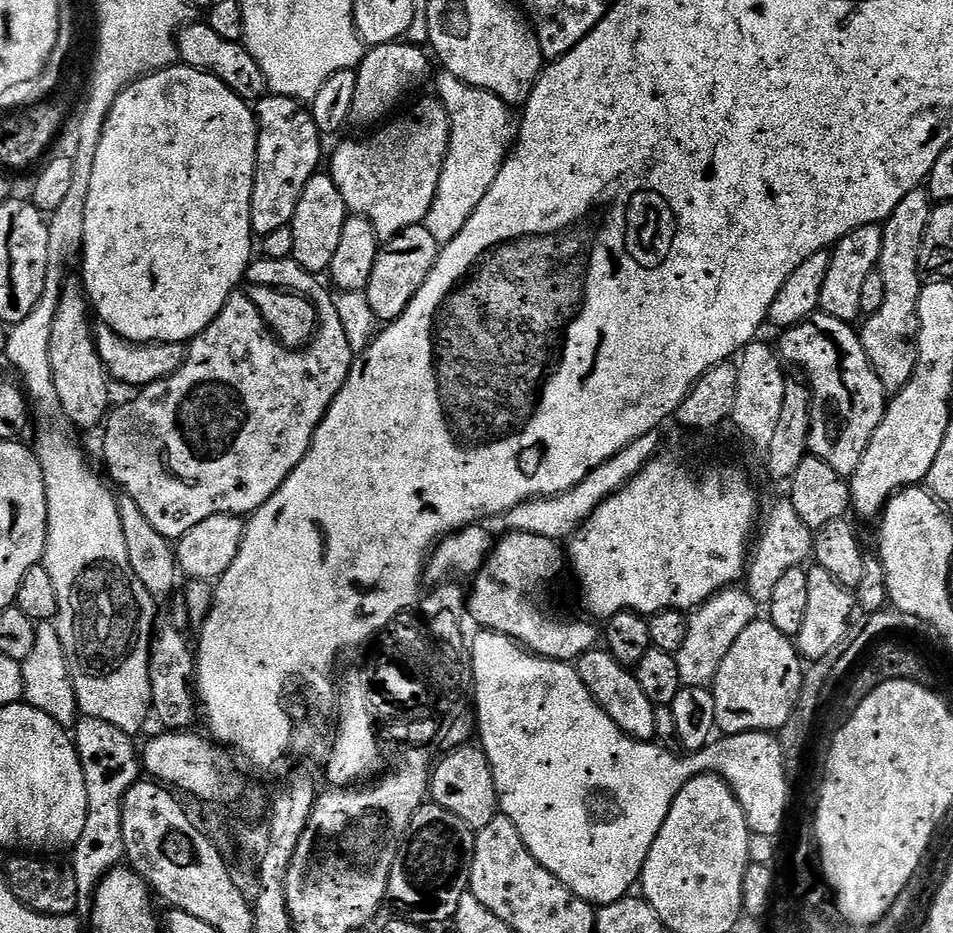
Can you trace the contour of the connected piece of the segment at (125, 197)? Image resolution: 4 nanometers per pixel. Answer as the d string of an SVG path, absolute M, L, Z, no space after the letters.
M173 66L164 68L160 72L152 72L148 76L143 76L141 80L129 84L127 88L122 90L122 94L118 94L118 98L106 118L106 126L102 130L102 142L98 142L98 154L94 154L94 170L90 174L90 194L86 194L86 234L84 235L84 251L82 253L82 265L84 264L82 287L88 297L91 311L98 317L99 323L106 325L110 330L114 330L122 338L129 340L131 344L157 344L158 342L184 344L192 341L198 334L202 334L202 330L206 330L206 326L210 326L210 322L214 322L214 318L218 318L218 314L226 306L226 302L233 292L245 283L248 265L254 259L254 253L252 253L254 233L250 222L250 202L254 194L254 174L256 173L256 129L256 117L249 101L243 100L238 94L234 94L232 89L221 82L217 76L211 76L209 72L194 70L187 66Z

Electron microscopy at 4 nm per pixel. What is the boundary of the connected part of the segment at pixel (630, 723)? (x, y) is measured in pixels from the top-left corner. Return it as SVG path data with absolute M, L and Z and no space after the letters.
M593 650L575 661L574 667L582 678L586 690L606 710L606 714L618 727L633 740L652 742L657 739L655 726L655 710L657 705L646 698L642 686L638 686L638 678L631 668L623 668L606 650Z

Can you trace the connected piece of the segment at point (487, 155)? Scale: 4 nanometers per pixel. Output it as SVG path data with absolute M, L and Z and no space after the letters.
M443 70L437 72L435 95L444 104L448 115L450 138L442 174L438 178L438 194L434 194L434 202L423 226L430 230L436 243L443 246L462 234L462 226L470 222L470 214L478 210L478 202L486 198L486 190L494 186L494 178L498 178L508 153L514 147L518 124L514 116L512 120L513 109L502 102L502 98L470 86L454 74Z

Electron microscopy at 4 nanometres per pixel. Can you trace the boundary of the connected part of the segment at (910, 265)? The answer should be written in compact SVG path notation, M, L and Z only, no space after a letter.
M917 190L906 194L906 198L902 198L902 202L898 202L898 206L882 224L884 241L882 242L882 254L880 255L878 270L882 274L882 282L886 286L886 298L879 310L863 321L863 324L865 323L864 328L859 329L859 334L862 346L866 350L866 358L871 362L874 374L878 374L884 391L888 394L901 392L906 386L906 382L910 382L910 378L914 374L916 335L920 329L920 323L918 322L918 298L922 287L922 279L920 280L920 276L922 277L920 251L922 250L926 226L930 222L933 207L933 201L927 191Z

